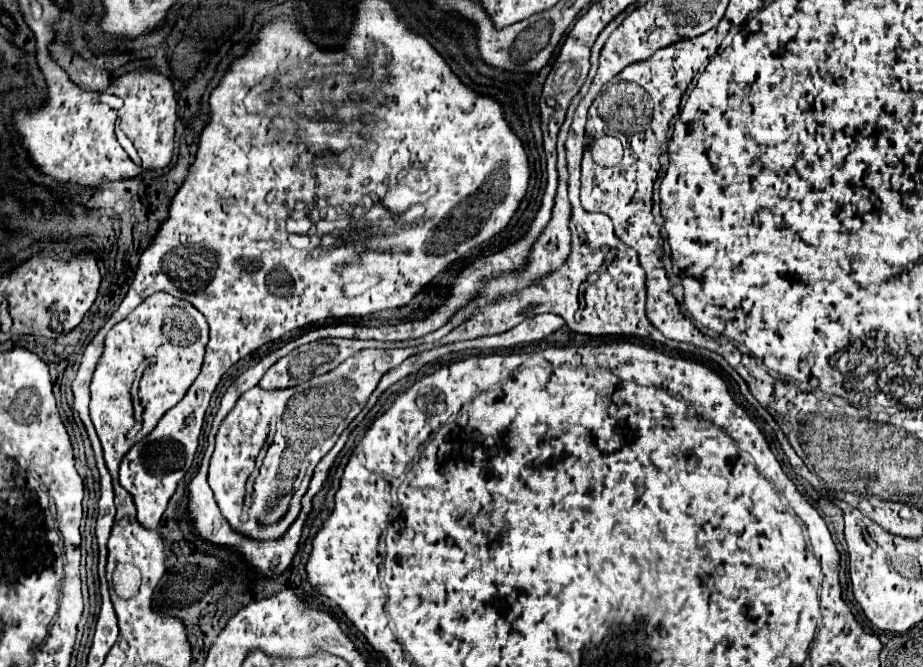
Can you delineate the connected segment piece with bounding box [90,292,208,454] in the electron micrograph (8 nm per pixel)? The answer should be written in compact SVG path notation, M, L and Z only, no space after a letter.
M156 292L148 296L128 318L118 322L106 336L104 354L92 378L90 418L96 432L120 434L120 442L124 442L126 454L132 448L126 432L134 424L130 386L136 377L138 364L144 358L156 358L156 364L144 371L139 383L138 396L144 412L142 428L137 433L137 438L144 438L154 430L158 420L184 398L184 394L200 374L206 344L208 322L192 304L178 300L166 292Z

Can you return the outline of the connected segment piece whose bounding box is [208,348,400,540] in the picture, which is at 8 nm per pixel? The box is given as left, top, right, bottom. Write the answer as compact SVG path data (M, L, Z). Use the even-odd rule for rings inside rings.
M396 348L360 350L328 374L300 386L286 390L262 390L254 386L238 398L232 412L220 424L208 472L216 504L234 532L260 540L260 526L276 524L284 518L312 462L312 450L326 454L366 406L380 378L398 364Z

